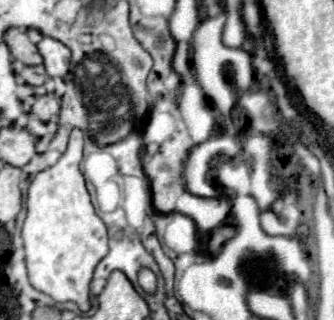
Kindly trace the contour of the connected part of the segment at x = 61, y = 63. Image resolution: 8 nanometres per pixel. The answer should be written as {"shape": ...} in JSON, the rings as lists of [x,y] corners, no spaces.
{"shape":[[[44,36],[40,42],[38,42],[38,50],[44,58],[44,66],[46,66],[46,72],[48,76],[66,76],[68,72],[68,66],[70,66],[70,50],[56,38],[50,38],[50,36]]]}

